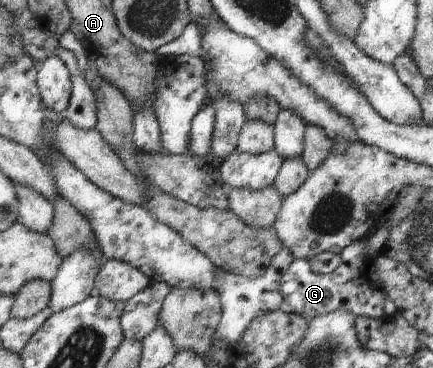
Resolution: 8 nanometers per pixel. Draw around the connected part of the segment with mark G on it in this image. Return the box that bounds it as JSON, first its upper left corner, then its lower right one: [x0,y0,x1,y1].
[280,237,387,321]

